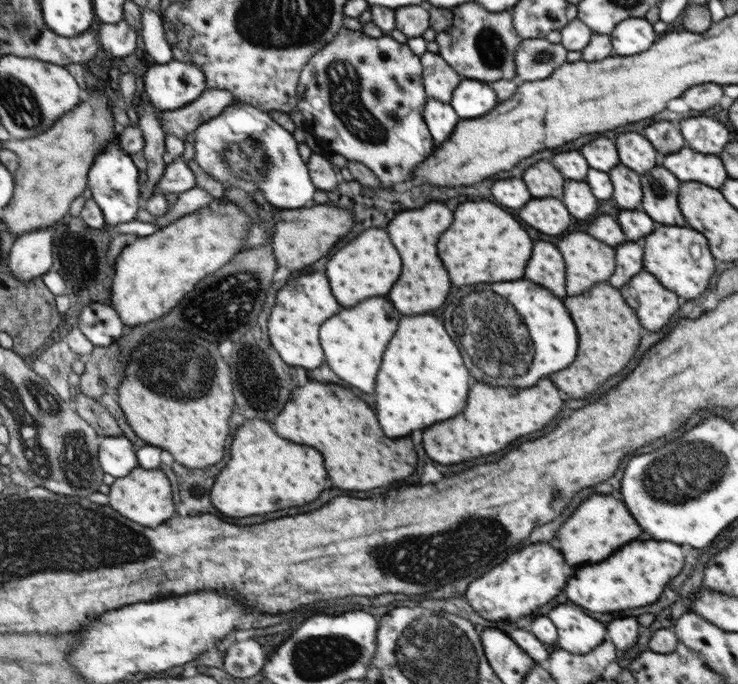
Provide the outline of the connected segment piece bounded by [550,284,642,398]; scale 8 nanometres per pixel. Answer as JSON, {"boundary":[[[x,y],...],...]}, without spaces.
{"boundary":[[[598,284],[580,296],[570,296],[564,304],[578,328],[578,358],[574,360],[574,364],[570,364],[570,368],[552,374],[550,380],[568,396],[584,398],[598,384],[618,374],[630,362],[640,344],[642,326],[636,312],[622,300],[620,290],[612,288],[610,284]]]}

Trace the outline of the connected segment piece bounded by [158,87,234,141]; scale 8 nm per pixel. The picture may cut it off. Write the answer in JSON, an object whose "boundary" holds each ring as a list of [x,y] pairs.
{"boundary":[[[208,87],[200,98],[193,100],[188,106],[161,111],[158,117],[166,135],[173,134],[186,141],[188,134],[194,135],[198,126],[218,116],[233,101],[234,95],[229,90]]]}

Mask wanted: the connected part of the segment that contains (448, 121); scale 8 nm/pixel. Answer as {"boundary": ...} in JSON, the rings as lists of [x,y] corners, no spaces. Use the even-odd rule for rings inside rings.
{"boundary":[[[432,98],[426,101],[423,117],[436,142],[444,142],[452,134],[459,118],[450,103]]]}

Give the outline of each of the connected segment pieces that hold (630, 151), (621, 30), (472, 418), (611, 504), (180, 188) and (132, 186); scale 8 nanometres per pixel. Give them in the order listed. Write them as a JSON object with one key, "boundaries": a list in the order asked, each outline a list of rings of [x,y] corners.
{"boundaries":[[[[626,132],[620,134],[616,140],[616,148],[620,154],[620,162],[634,172],[648,172],[650,168],[656,166],[656,150],[654,146],[640,134],[636,132]]],[[[644,18],[622,20],[610,34],[614,54],[624,57],[648,50],[659,37]]],[[[546,378],[540,380],[532,388],[520,388],[520,390],[514,390],[514,388],[494,388],[494,386],[488,386],[488,384],[476,384],[470,390],[468,404],[466,404],[466,408],[462,412],[464,422],[458,422],[460,416],[456,416],[452,422],[440,422],[440,424],[434,424],[434,426],[426,428],[424,430],[424,448],[426,448],[426,454],[434,462],[440,462],[440,464],[458,464],[458,462],[464,462],[468,458],[488,456],[490,452],[496,454],[498,450],[502,450],[502,448],[510,446],[512,442],[516,442],[516,438],[528,436],[532,432],[538,432],[538,430],[546,428],[556,418],[560,408],[562,408],[560,390]]],[[[594,494],[586,502],[582,502],[576,512],[562,524],[554,544],[570,566],[580,566],[606,560],[614,550],[638,536],[642,536],[642,528],[634,518],[630,518],[630,512],[623,502],[614,496]]],[[[184,157],[175,158],[165,168],[163,177],[157,182],[153,194],[180,194],[196,187],[196,178]]],[[[118,138],[114,139],[106,152],[98,155],[89,174],[89,188],[92,198],[103,212],[105,226],[124,224],[136,218],[140,208],[140,192],[138,192],[138,168],[136,162],[121,148]]]]}

